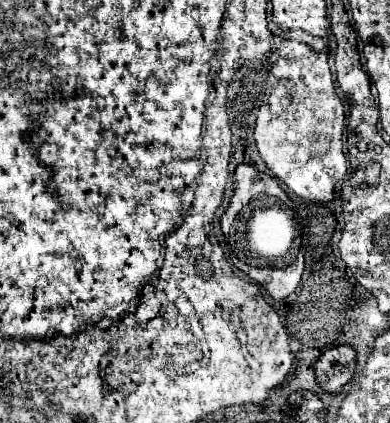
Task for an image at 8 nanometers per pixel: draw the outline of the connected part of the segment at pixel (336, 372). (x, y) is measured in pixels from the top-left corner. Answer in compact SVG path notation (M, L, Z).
M338 345L322 353L322 357L316 361L316 379L324 387L324 391L336 393L352 381L356 365L356 349L352 345Z

